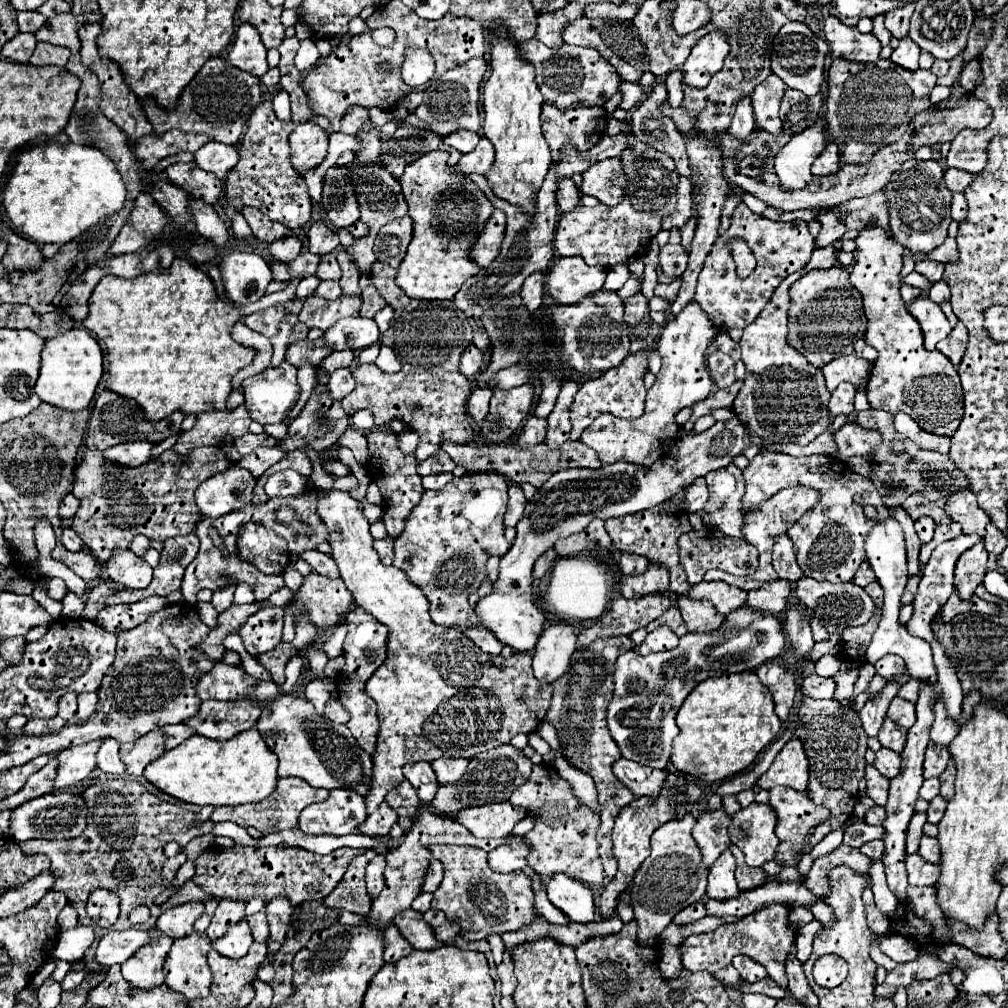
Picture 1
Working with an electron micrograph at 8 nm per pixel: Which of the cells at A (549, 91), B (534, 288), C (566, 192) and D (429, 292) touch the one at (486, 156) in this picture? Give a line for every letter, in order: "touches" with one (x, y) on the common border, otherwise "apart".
A: apart
B: apart
C: apart
D: touches (459, 170)

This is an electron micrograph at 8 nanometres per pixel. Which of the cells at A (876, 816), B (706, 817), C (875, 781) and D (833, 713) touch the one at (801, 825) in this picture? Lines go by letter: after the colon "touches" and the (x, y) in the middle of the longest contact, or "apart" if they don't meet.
A: apart
B: apart
C: apart
D: touches (821, 822)

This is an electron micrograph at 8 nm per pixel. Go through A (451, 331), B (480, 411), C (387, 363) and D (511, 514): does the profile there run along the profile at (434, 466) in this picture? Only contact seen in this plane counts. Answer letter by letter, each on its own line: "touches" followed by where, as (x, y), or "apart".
A: touches (428, 457)
B: apart
C: apart
D: apart

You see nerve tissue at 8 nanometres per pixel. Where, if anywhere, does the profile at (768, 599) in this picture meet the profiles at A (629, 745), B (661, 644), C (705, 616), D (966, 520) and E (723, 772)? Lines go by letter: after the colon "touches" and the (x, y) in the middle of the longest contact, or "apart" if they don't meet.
A: touches (760, 610)
B: apart
C: apart
D: apart
E: apart

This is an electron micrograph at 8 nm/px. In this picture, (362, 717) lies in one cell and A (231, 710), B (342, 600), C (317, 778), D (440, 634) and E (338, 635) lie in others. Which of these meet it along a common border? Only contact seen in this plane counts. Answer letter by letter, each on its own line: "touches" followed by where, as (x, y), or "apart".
A: apart
B: touches (348, 612)
C: touches (357, 741)
D: touches (375, 670)
E: touches (345, 636)

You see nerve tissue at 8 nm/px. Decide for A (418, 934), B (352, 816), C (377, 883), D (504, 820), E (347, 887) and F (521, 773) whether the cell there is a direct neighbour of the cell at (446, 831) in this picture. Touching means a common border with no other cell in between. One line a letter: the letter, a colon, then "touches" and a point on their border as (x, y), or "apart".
A: touches (398, 911)
B: apart
C: touches (384, 878)
D: touches (473, 834)
E: touches (370, 907)
F: touches (439, 813)

